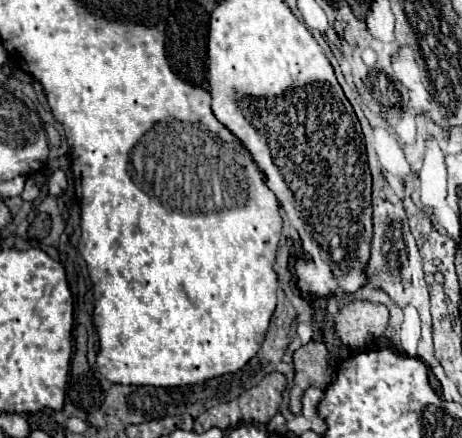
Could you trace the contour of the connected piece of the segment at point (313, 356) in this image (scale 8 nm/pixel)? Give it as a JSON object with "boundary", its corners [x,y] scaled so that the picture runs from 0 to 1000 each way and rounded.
{"boundary":[[[673,776],[634,804],[639,831],[639,868],[626,900],[626,941],[643,950],[643,932],[652,927],[652,904],[669,881],[703,886],[712,868],[725,858],[725,826],[712,813],[708,795],[690,776]]]}

